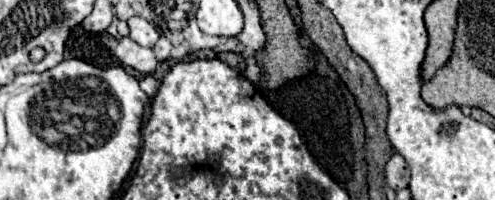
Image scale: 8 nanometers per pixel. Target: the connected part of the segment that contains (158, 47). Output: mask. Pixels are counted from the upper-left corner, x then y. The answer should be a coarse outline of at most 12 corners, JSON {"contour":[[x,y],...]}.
{"contour":[[165,36],[159,38],[153,52],[159,62],[171,56],[171,42]]}

